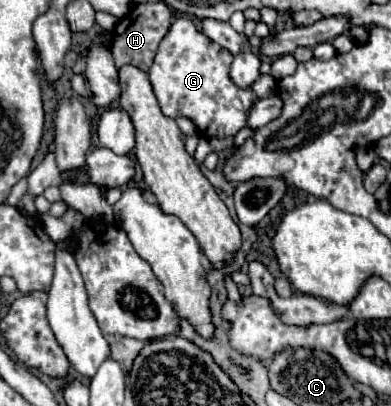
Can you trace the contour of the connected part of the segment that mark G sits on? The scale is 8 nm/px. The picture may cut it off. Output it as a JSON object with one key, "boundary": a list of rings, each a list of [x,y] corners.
{"boundary":[[[177,18],[163,38],[153,66],[149,68],[149,80],[163,114],[169,118],[189,118],[201,136],[235,136],[245,126],[245,110],[249,110],[249,102],[253,102],[255,94],[251,88],[241,90],[231,84],[231,62],[233,54],[203,36],[191,18]]]}

